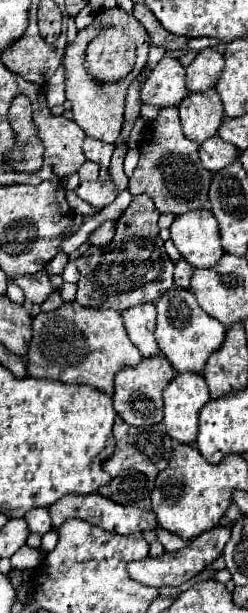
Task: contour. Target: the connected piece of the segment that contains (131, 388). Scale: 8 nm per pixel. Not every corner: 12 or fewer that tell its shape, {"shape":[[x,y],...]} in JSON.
{"shape":[[161,355],[115,377],[113,407],[133,425],[163,419],[163,389],[177,373]]}

